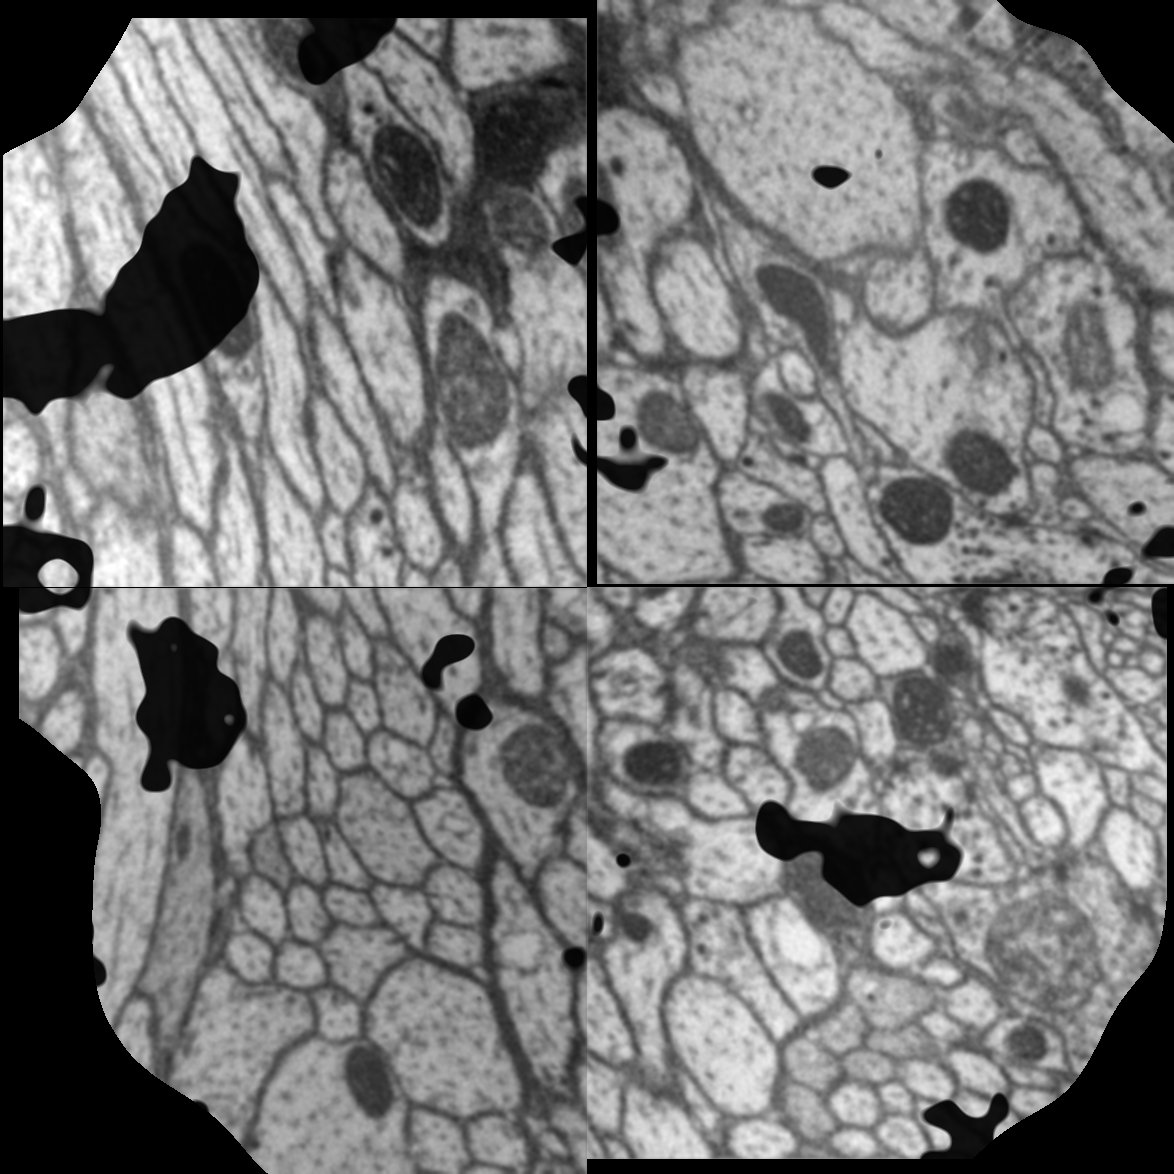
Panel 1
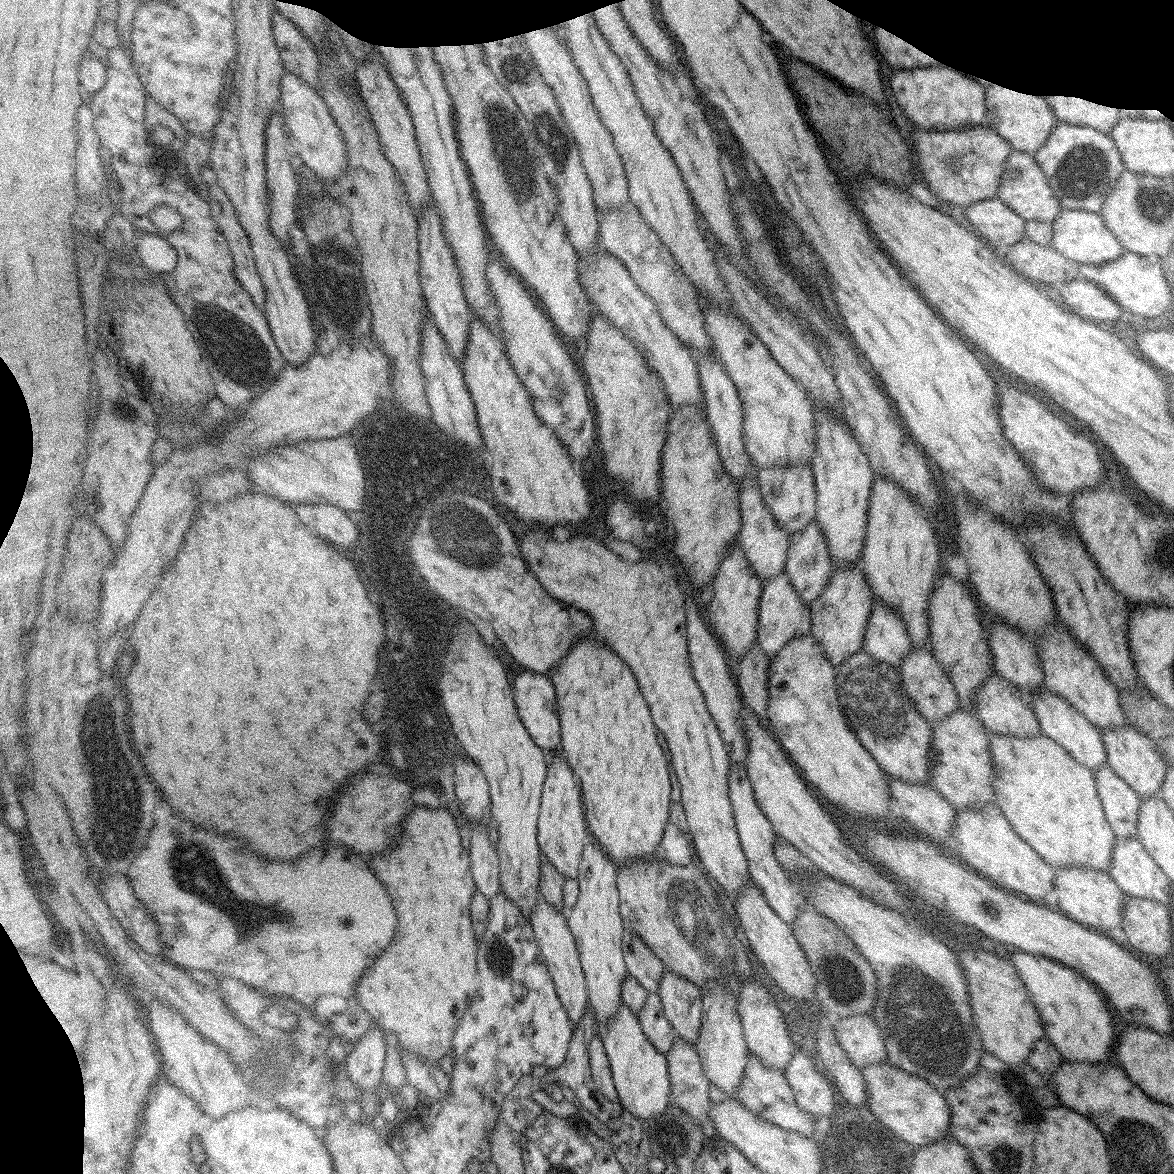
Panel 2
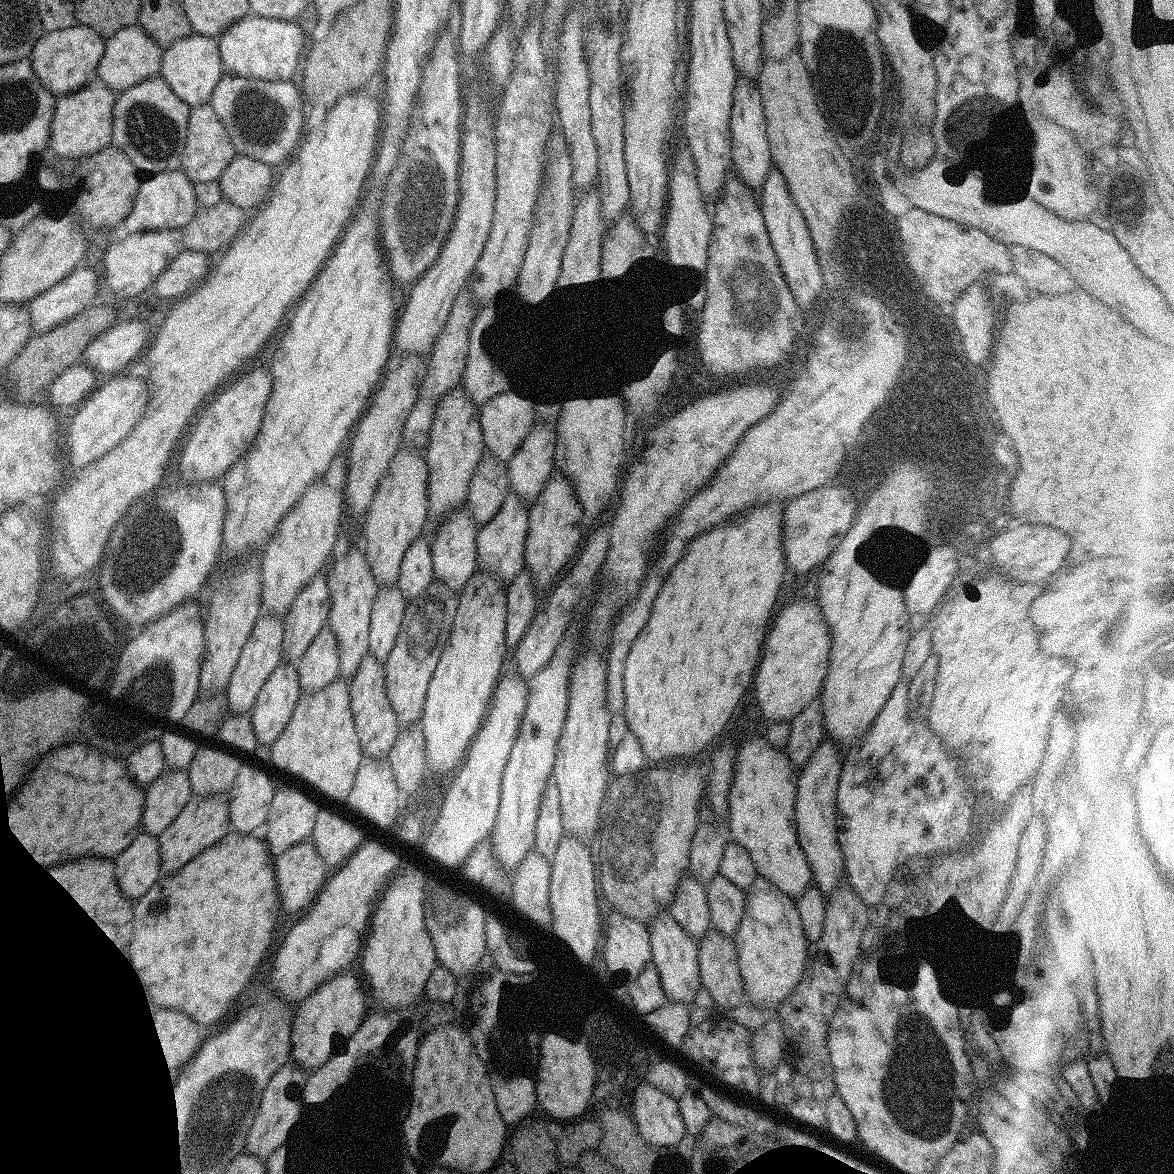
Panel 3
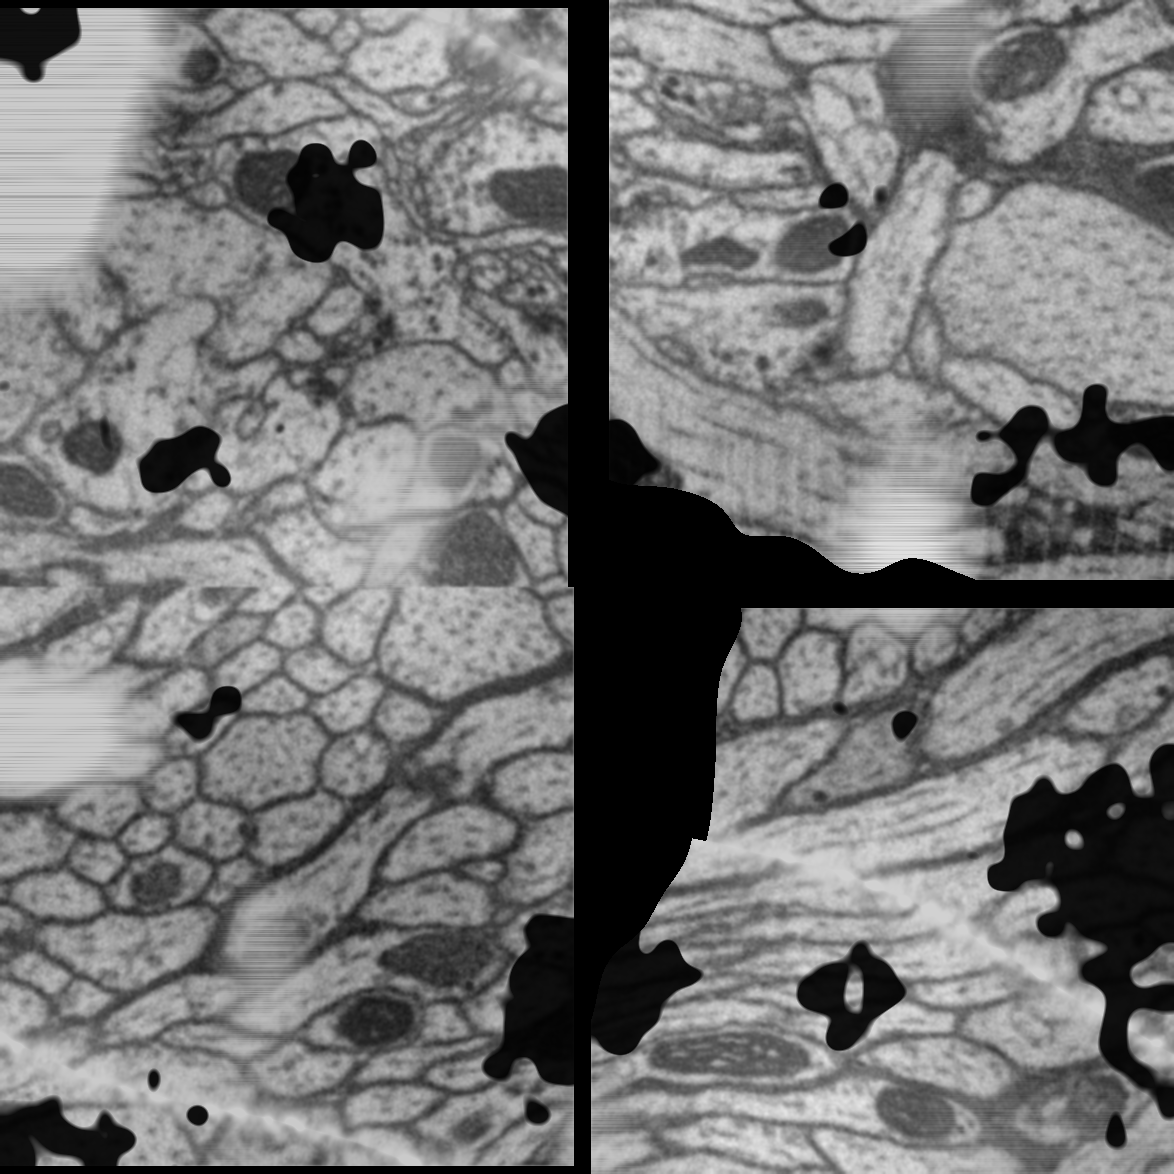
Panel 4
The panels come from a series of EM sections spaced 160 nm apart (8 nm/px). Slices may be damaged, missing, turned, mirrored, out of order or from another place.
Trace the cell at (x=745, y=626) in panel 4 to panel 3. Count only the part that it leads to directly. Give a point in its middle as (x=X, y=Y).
(x=209, y=8)

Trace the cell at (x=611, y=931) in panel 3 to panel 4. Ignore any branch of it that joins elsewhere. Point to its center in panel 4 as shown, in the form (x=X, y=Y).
(x=404, y=1103)

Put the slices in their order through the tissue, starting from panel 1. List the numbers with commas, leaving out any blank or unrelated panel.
1, 4, 2, 3

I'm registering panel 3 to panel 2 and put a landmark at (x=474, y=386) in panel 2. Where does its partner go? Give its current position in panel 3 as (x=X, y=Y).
(x=758, y=183)

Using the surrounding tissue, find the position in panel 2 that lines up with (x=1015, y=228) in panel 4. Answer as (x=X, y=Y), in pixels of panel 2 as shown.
(x=295, y=553)

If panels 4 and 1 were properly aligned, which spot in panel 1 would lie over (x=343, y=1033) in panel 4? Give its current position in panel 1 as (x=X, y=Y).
(x=643, y=755)

